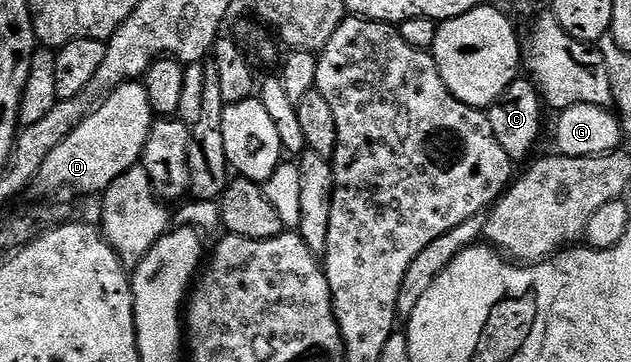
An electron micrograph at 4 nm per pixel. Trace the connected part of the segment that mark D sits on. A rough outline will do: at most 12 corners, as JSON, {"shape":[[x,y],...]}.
{"shape":[[116,87],[47,156],[37,195],[100,196],[138,166],[155,116]]}

